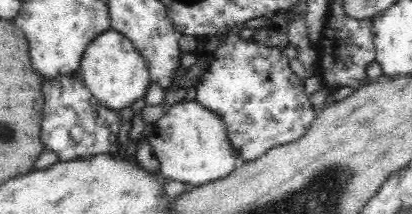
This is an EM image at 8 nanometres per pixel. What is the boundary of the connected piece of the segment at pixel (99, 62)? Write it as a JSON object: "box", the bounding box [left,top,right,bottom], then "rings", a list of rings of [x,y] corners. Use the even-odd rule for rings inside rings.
{"box":[79,29,150,112],"rings":[[[109,29],[95,37],[80,60],[79,73],[84,79],[85,89],[108,110],[119,112],[130,107],[137,99],[145,97],[150,78],[147,61],[133,43],[121,33]]]}

